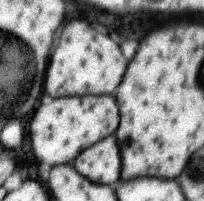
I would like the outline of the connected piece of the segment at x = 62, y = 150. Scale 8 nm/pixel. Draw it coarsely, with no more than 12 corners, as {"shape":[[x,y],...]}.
{"shape":[[64,97],[30,119],[38,163],[71,165],[112,135],[112,97]]}

